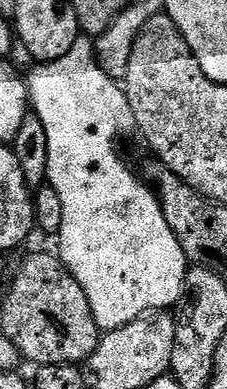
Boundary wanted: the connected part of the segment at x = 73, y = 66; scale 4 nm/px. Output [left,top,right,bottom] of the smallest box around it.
[27,38,187,333]

